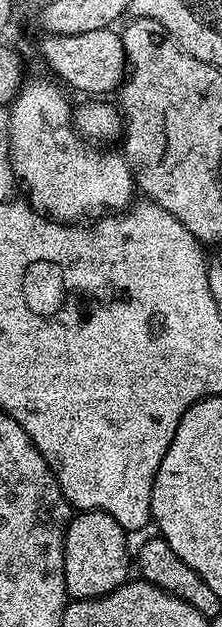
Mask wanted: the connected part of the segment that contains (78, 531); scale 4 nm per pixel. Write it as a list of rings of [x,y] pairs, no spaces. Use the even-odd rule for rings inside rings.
[[[82,511],[74,514],[65,529],[65,593],[70,600],[97,599],[100,595],[110,595],[116,587],[121,587],[131,575],[131,552],[127,533],[111,517],[102,511]]]

